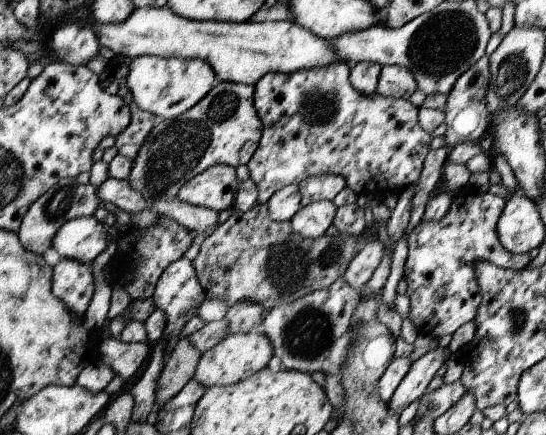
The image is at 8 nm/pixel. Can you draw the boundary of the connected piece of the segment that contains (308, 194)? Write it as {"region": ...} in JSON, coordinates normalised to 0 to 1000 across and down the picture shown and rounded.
{"region":[[[614,400],[570,405],[546,421],[553,474],[588,460],[610,460],[632,425],[632,414]]]}

